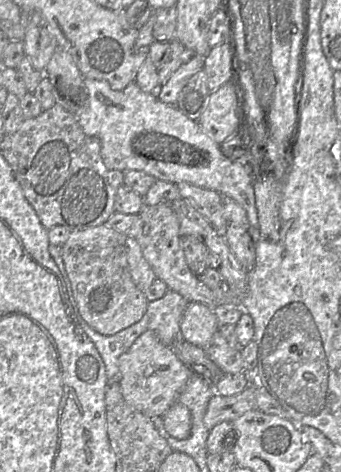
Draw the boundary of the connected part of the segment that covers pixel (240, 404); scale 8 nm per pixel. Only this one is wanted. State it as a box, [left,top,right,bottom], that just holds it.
[203,382,257,430]

